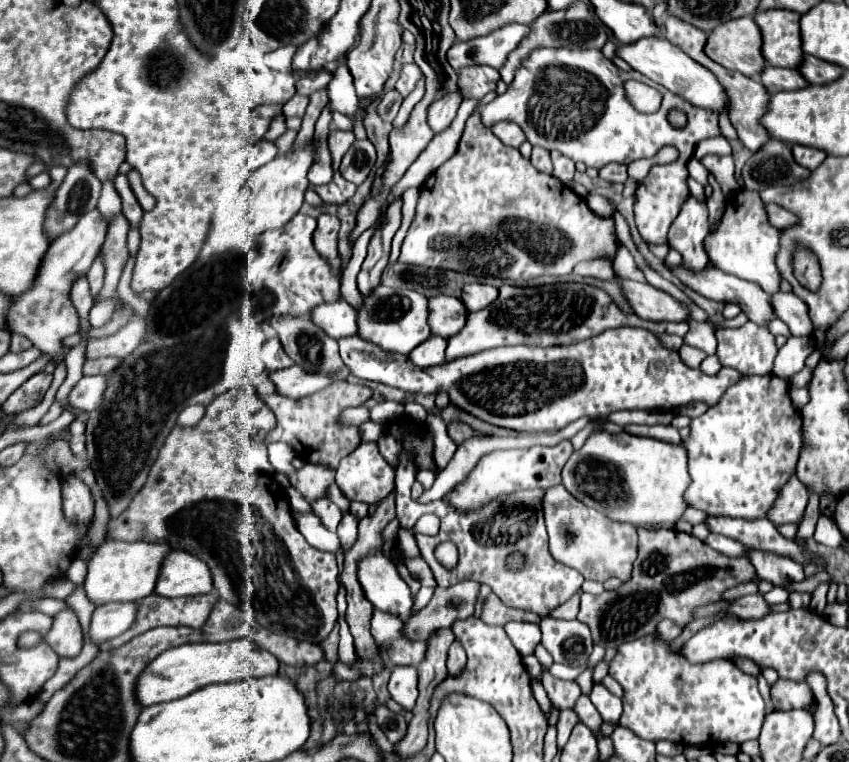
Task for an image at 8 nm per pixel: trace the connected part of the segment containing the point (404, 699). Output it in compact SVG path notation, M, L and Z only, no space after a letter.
M394 667L388 681L388 691L396 703L400 703L406 711L412 711L418 699L416 667Z

